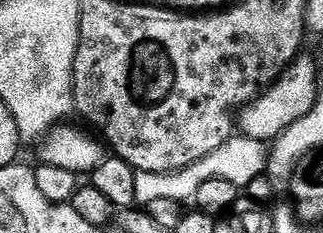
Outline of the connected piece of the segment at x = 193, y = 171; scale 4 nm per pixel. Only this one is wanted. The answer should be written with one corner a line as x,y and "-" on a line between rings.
232,135
216,151
208,151
204,159
196,159
196,163
188,163
188,167
177,169
171,173
160,171
136,172
136,202
145,207
152,203
152,199
176,199
186,203
193,198
196,187
204,183
204,179
228,179
240,187
252,183
252,179
263,176
266,173
267,142
256,139
253,135

